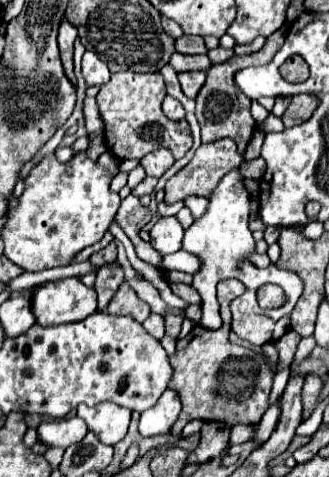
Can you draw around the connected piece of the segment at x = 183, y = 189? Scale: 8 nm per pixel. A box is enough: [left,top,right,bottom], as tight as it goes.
[166,139,242,203]

